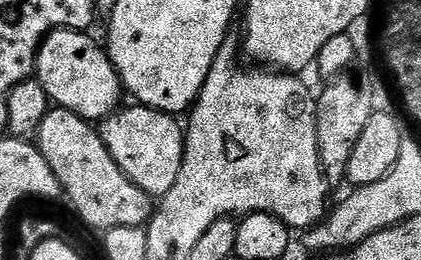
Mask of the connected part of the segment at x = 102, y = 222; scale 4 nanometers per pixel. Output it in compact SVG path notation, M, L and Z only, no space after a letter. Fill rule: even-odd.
M50 108L35 138L43 159L59 179L64 196L69 196L77 213L93 229L104 231L115 227L145 227L155 212L154 198L145 193L111 159L100 132L90 122L66 109Z

